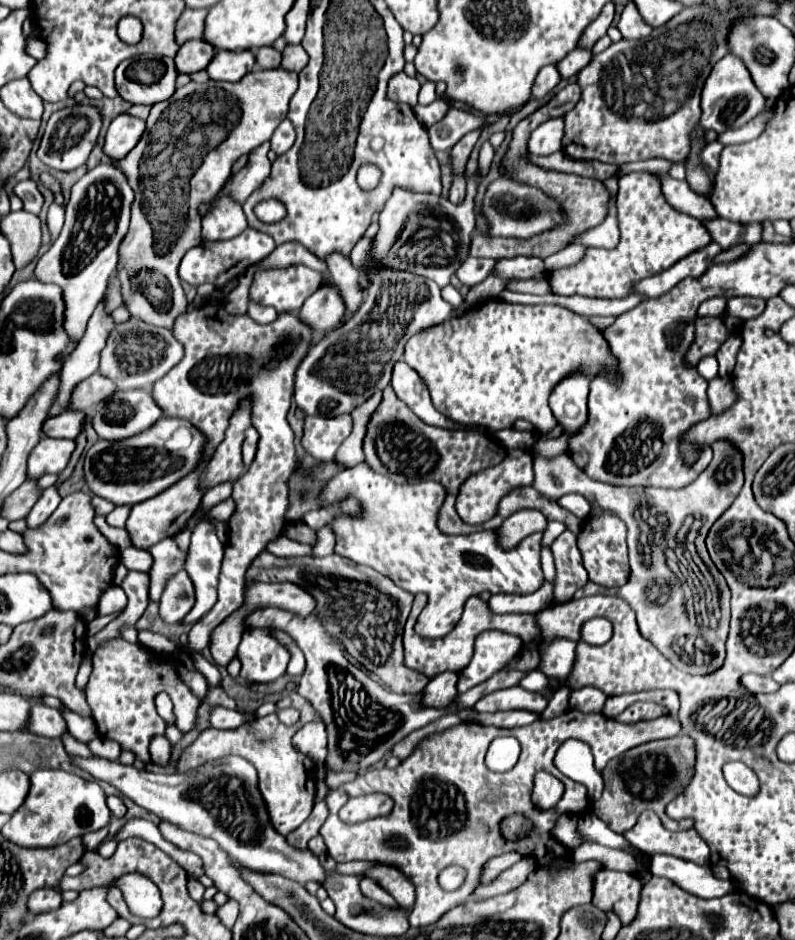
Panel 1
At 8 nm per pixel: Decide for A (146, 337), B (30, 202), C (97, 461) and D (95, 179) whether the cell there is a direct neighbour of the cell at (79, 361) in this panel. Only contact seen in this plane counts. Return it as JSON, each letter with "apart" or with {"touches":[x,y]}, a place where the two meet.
{"A":{"touches":[103,348]},"B":"apart","C":"apart","D":{"touches":[89,318]}}

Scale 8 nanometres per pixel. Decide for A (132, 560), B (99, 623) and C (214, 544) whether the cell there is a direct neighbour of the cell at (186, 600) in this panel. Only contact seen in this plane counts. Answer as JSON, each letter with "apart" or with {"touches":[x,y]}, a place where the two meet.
{"A":"apart","B":"apart","C":{"touches":[193,591]}}

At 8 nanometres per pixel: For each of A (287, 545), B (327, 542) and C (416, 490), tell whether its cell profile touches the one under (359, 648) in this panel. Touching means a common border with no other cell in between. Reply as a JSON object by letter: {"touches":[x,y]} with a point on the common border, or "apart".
{"A":{"touches":[287,556]},"B":{"touches":[323,556]},"C":{"touches":[396,583]}}

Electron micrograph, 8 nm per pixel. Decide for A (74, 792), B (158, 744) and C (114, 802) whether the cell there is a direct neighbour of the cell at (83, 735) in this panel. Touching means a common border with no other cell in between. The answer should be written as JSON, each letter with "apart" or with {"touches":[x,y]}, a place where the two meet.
{"A":"apart","B":"apart","C":"apart"}

